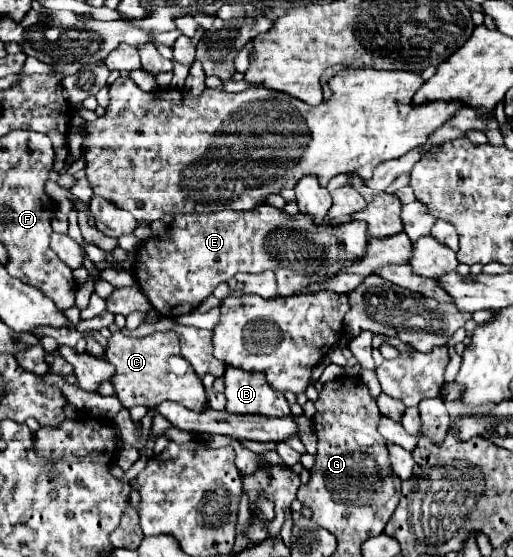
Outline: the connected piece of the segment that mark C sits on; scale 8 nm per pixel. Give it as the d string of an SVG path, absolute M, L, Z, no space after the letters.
M116 331L106 349L106 361L116 367L116 375L112 385L116 387L116 397L120 403L130 409L134 405L144 407L156 407L162 401L176 401L188 407L190 411L202 413L206 411L206 391L198 375L194 375L194 369L186 359L180 355L180 343L176 333L154 333L148 337L132 339Z

